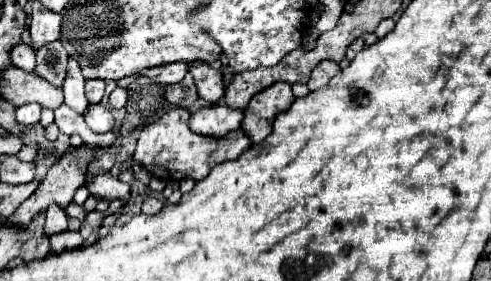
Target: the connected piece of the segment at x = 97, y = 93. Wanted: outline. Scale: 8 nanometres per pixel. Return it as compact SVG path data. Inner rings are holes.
M87 80L85 82L85 94L91 104L99 104L105 94L105 80Z

